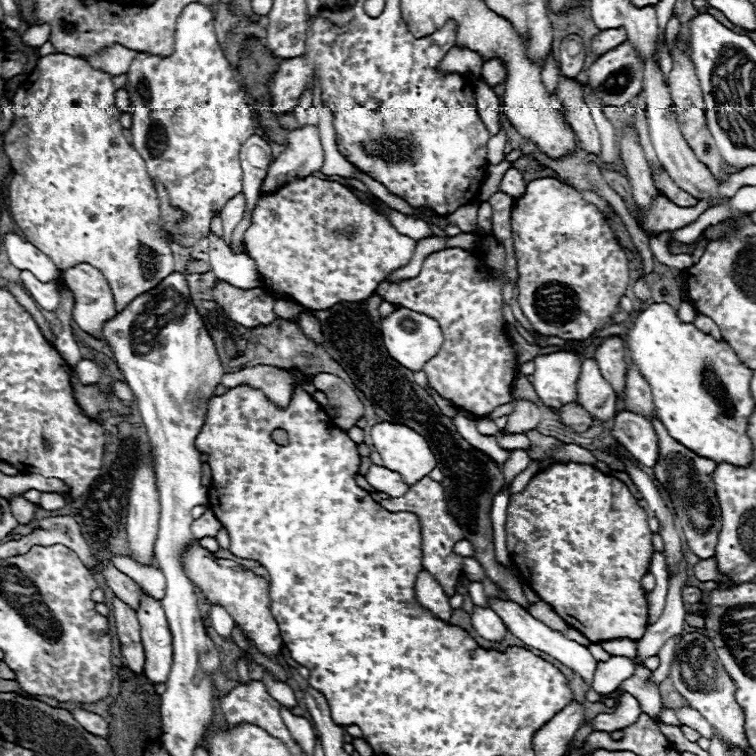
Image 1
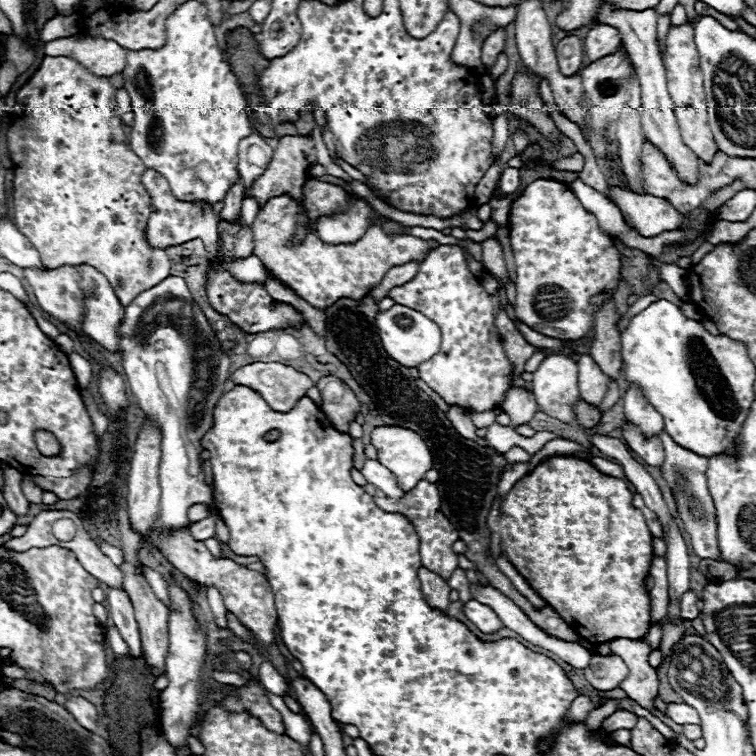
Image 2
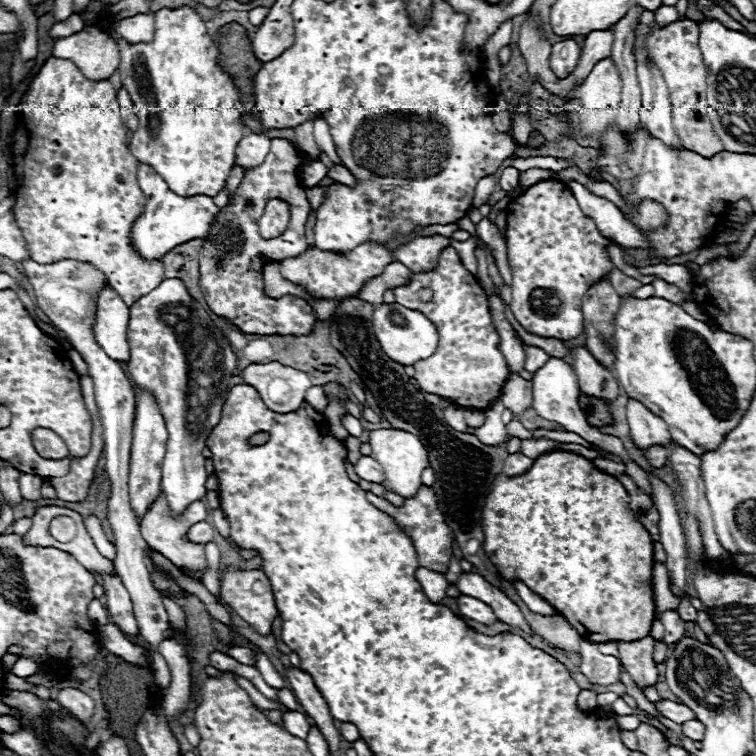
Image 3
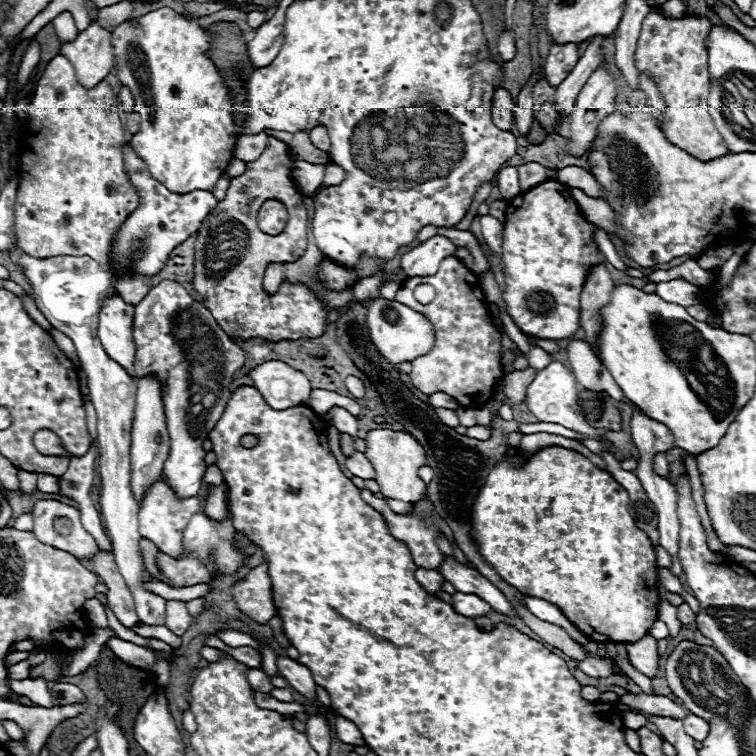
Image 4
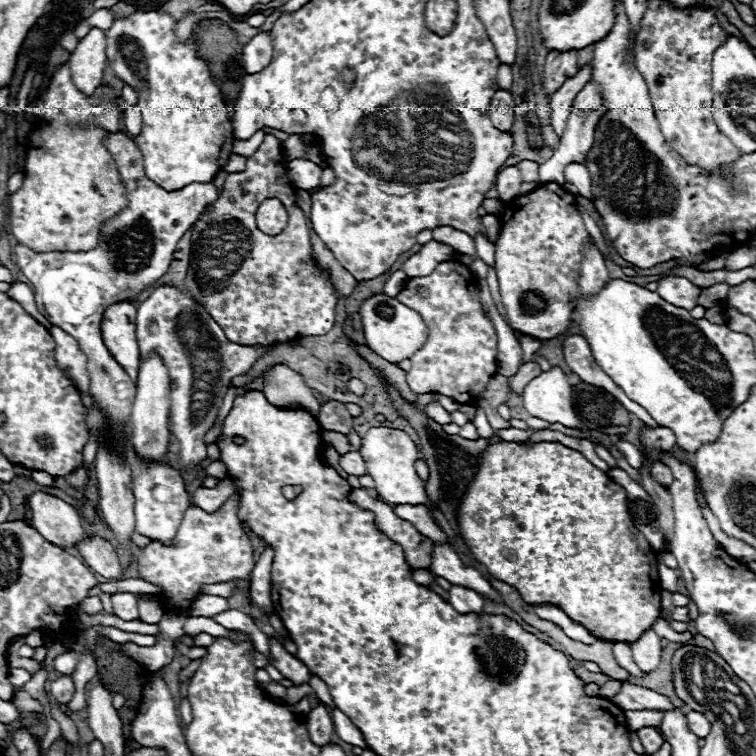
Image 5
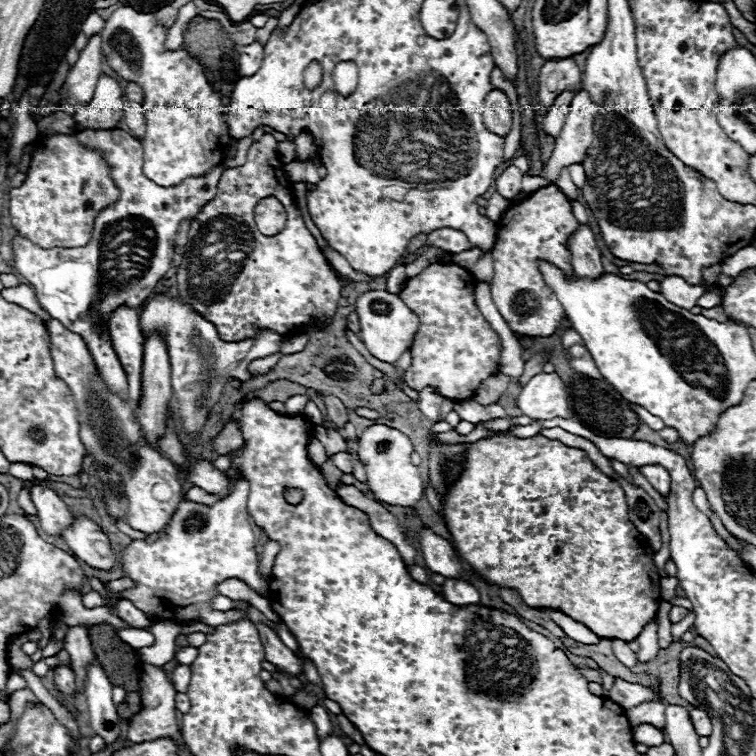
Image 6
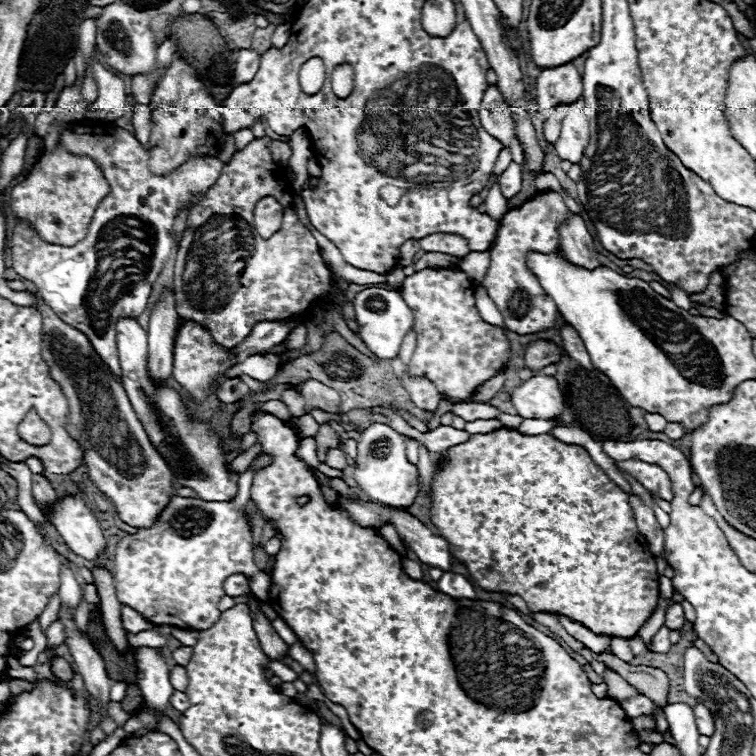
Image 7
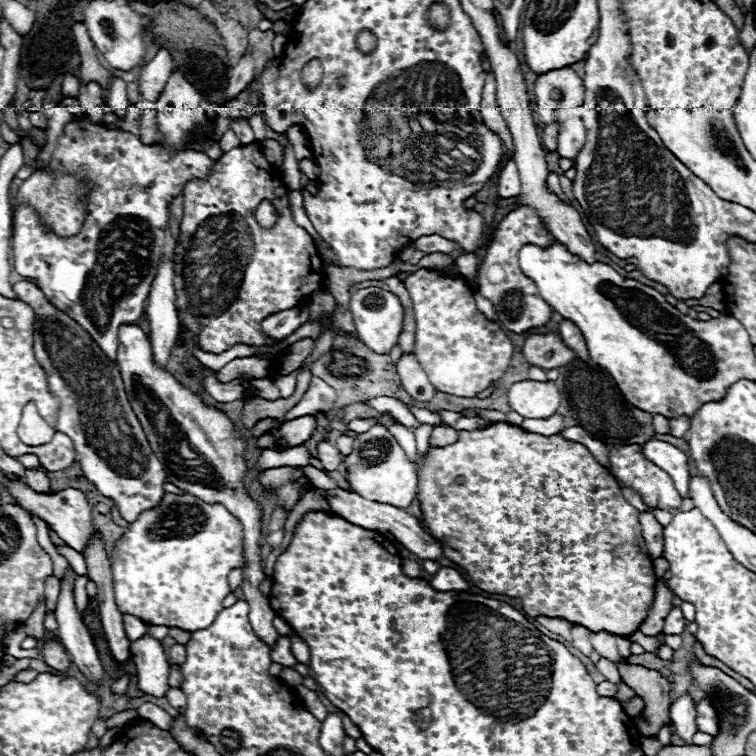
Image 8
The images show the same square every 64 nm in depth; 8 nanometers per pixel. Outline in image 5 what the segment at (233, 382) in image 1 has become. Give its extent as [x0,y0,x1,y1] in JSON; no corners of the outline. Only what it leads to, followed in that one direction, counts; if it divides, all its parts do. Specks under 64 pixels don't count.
[264,366,320,418]

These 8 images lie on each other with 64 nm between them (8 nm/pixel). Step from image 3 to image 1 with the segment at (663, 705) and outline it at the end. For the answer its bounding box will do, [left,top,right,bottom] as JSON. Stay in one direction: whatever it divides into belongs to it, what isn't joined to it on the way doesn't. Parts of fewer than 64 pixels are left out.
[674,706,712,738]

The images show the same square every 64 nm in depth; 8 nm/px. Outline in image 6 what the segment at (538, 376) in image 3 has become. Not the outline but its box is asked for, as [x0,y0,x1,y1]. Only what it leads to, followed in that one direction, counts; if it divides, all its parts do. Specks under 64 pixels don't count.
[518,372,572,420]

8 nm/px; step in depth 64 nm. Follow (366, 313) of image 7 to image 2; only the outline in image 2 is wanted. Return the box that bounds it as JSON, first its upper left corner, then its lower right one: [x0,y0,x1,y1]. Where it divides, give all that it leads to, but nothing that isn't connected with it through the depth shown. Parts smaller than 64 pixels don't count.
[376,304,442,368]

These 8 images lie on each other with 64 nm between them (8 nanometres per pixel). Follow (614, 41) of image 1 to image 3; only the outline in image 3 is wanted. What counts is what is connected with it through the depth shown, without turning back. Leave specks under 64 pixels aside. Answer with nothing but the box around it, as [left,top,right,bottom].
[572,28,614,84]

